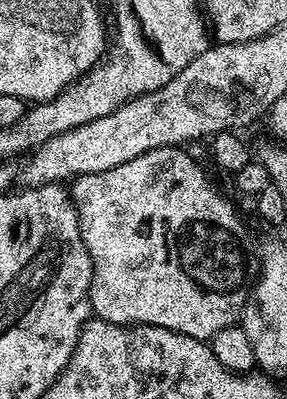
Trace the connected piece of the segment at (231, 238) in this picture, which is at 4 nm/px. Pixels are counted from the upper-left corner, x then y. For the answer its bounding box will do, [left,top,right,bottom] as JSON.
[69,146,249,340]

